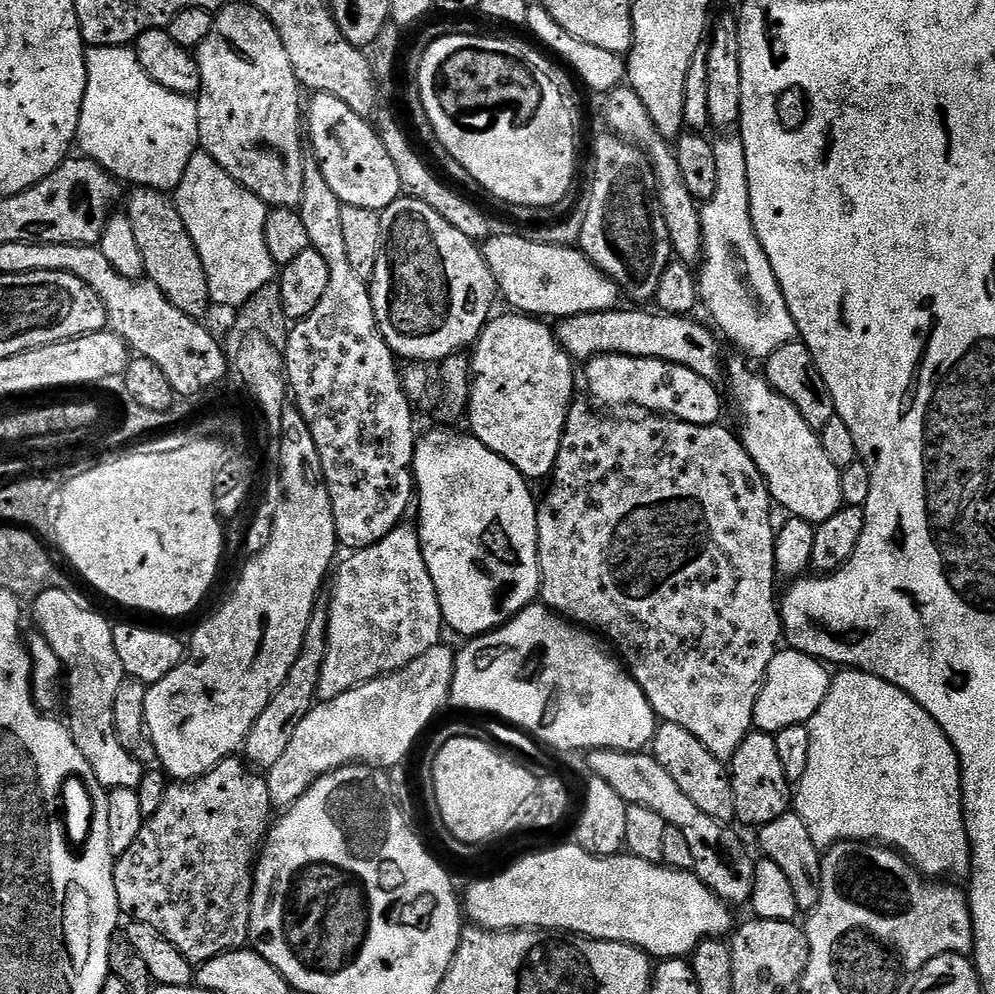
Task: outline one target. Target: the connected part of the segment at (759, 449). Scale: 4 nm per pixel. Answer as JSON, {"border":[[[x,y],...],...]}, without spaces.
{"border":[[[736,360],[732,365],[727,365],[726,376],[732,379],[732,392],[740,403],[740,428],[738,435],[744,442],[744,449],[750,454],[750,458],[758,466],[758,470],[764,475],[773,501],[785,508],[788,516],[797,516],[803,520],[809,520],[811,524],[826,522],[826,518],[834,518],[838,510],[845,507],[842,498],[842,482],[840,481],[841,469],[826,454],[822,446],[817,429],[811,428],[802,418],[802,414],[784,397],[776,391],[767,379],[759,371],[751,372],[742,361]]]}

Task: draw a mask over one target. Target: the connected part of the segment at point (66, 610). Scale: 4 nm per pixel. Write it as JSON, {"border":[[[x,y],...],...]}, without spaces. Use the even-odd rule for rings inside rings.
{"border":[[[67,587],[51,588],[38,594],[31,601],[32,616],[36,619],[39,635],[58,654],[66,673],[66,700],[68,696],[68,733],[74,738],[74,746],[82,750],[82,758],[90,762],[98,782],[106,789],[135,788],[143,780],[146,768],[134,759],[130,750],[118,742],[118,730],[114,726],[114,698],[118,686],[126,679],[122,658],[114,646],[113,625],[100,612],[87,608]]]}

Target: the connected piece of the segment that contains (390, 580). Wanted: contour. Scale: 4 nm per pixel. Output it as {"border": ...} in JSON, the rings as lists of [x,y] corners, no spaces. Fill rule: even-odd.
{"border":[[[401,526],[395,528],[390,534],[386,534],[386,538],[382,538],[382,542],[378,542],[369,548],[353,551],[349,556],[352,557],[341,568],[339,565],[335,569],[334,580],[336,576],[336,585],[332,588],[332,602],[328,602],[326,606],[328,609],[328,645],[326,646],[326,658],[322,662],[319,690],[319,695],[324,698],[341,696],[346,694],[346,690],[354,690],[360,684],[365,684],[371,680],[378,679],[380,676],[396,672],[399,668],[405,668],[407,664],[414,662],[414,658],[422,658],[422,654],[426,654],[426,650],[430,650],[436,644],[441,643],[443,636],[440,635],[446,632],[444,614],[438,600],[438,590],[434,588],[434,578],[430,576],[430,570],[424,557],[424,550],[420,545],[420,538],[415,527],[407,528],[407,526]]]}

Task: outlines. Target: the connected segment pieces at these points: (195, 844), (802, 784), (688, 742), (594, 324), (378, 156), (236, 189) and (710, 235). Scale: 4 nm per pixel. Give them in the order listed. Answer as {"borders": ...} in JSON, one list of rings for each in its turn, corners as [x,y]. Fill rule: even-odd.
{"borders":[[[[236,754],[226,757],[218,766],[214,766],[214,770],[210,770],[204,776],[199,776],[197,780],[182,780],[169,783],[160,807],[154,815],[145,819],[143,826],[141,826],[141,833],[138,834],[138,838],[134,840],[134,846],[125,856],[121,856],[115,861],[114,886],[120,892],[121,913],[123,913],[125,917],[132,916],[128,918],[131,918],[135,923],[154,926],[154,930],[158,930],[167,940],[174,942],[174,946],[178,946],[178,950],[182,950],[182,954],[186,954],[186,958],[193,966],[204,964],[210,958],[214,958],[223,952],[233,952],[236,948],[245,947],[250,940],[252,887],[256,881],[254,875],[256,862],[261,855],[269,827],[274,820],[274,816],[271,816],[271,812],[274,812],[274,805],[270,798],[267,779],[265,779],[259,771],[249,767],[249,765]]],[[[840,670],[840,673],[835,673],[832,676],[832,685],[828,687],[828,694],[822,706],[809,718],[806,725],[808,733],[810,734],[810,762],[806,766],[806,774],[802,774],[802,778],[798,781],[798,791],[794,796],[794,808],[795,811],[808,823],[808,827],[812,829],[812,837],[816,843],[817,848],[821,850],[827,850],[832,847],[833,844],[842,842],[843,840],[866,840],[869,842],[879,842],[887,847],[895,848],[897,852],[908,857],[925,876],[929,878],[956,878],[952,876],[964,876],[967,877],[972,871],[972,839],[968,832],[968,821],[966,819],[966,813],[964,810],[964,781],[962,779],[962,773],[960,771],[960,756],[956,753],[955,746],[948,740],[948,735],[938,726],[938,722],[934,719],[928,711],[926,711],[921,704],[917,702],[910,694],[903,692],[898,686],[894,686],[890,682],[886,682],[882,678],[878,678],[874,674],[863,670]]],[[[661,723],[650,745],[651,755],[656,761],[682,786],[682,790],[693,800],[706,814],[710,814],[715,820],[731,821],[731,816],[737,815],[736,795],[732,789],[732,777],[725,761],[719,760],[712,751],[690,730],[686,730],[677,724]]],[[[643,307],[611,308],[605,312],[591,312],[566,316],[555,325],[556,339],[565,348],[568,355],[576,362],[587,362],[596,356],[607,356],[608,353],[618,353],[620,356],[638,356],[669,360],[672,364],[682,364],[702,374],[707,380],[715,381],[716,375],[721,375],[720,340],[704,324],[692,320],[691,315],[670,316],[657,314],[655,311],[643,312]]],[[[325,92],[315,93],[311,97],[313,100],[306,104],[306,136],[310,141],[311,155],[320,163],[322,178],[330,185],[330,190],[338,194],[340,203],[350,206],[363,206],[365,210],[374,210],[383,213],[385,208],[389,208],[393,202],[400,199],[402,189],[398,178],[398,166],[386,154],[386,146],[382,146],[379,131],[375,127],[368,125],[369,121],[363,116],[354,114],[342,98],[334,98],[334,94]]],[[[197,150],[190,158],[190,166],[186,166],[186,174],[182,174],[182,182],[174,190],[174,201],[201,256],[209,282],[209,298],[213,305],[221,304],[224,308],[232,308],[231,310],[239,309],[252,295],[257,294],[262,286],[277,279],[278,265],[274,258],[270,258],[264,233],[266,218],[270,211],[269,205],[263,204],[229,172],[222,170],[222,166],[214,162],[209,152]]],[[[728,134],[722,144],[722,167],[720,182],[714,198],[703,205],[700,221],[704,230],[704,273],[699,273],[698,279],[701,289],[706,290],[706,304],[712,311],[712,316],[749,352],[752,356],[767,358],[782,346],[793,343],[797,339],[796,322],[786,298],[780,289],[778,278],[768,261],[768,255],[760,244],[758,234],[754,230],[752,221],[752,207],[750,206],[750,186],[748,185],[748,170],[746,164],[746,150],[739,135]]]]}

